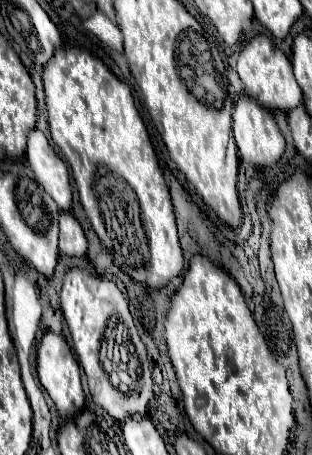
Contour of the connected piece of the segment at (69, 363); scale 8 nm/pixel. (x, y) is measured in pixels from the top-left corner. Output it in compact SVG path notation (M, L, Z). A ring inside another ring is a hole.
M46 332L42 336L42 342L38 346L36 370L38 370L40 384L50 394L50 398L56 404L60 416L72 418L72 416L76 416L84 408L84 392L82 392L82 384L80 384L80 366L78 366L76 358L74 358L74 354L72 354L72 350L66 344L66 340L64 340L62 334Z

